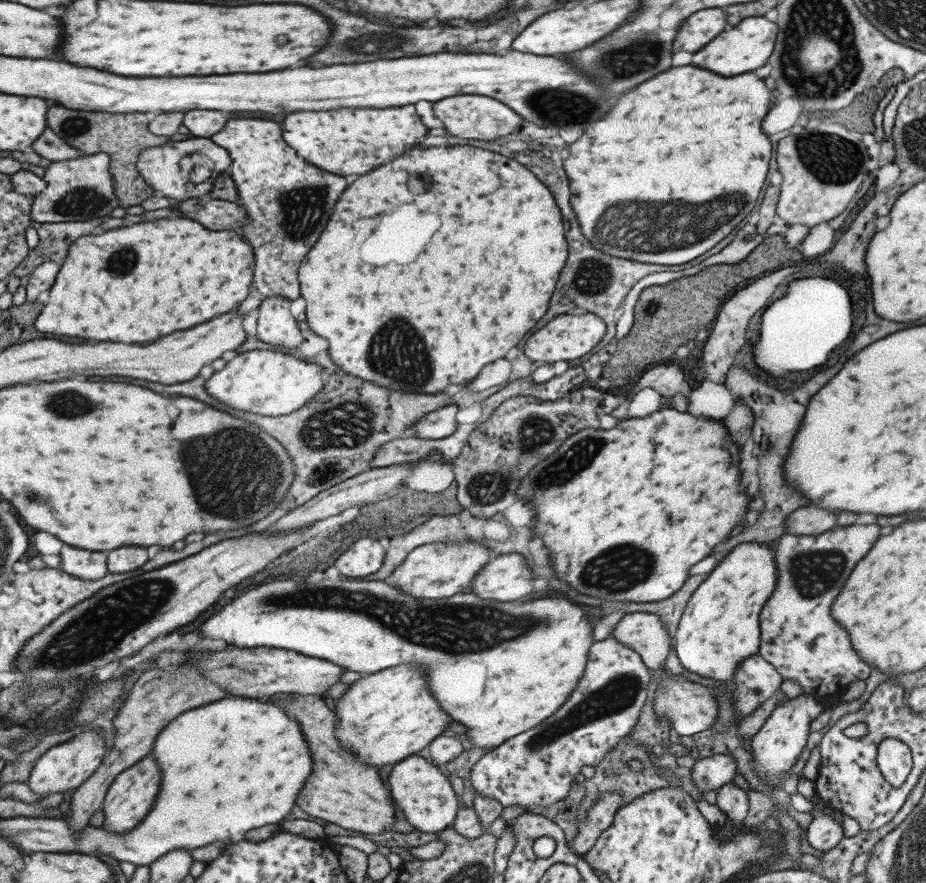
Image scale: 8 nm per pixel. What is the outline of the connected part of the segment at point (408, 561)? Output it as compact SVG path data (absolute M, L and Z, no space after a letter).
M459 539L421 545L411 550L389 573L385 582L415 598L447 598L470 586L479 569L494 558L498 548L483 539Z

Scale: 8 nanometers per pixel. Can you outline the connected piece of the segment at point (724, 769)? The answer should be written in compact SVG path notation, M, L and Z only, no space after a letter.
M715 754L697 759L690 766L691 780L699 790L716 790L735 776L735 759L730 755Z

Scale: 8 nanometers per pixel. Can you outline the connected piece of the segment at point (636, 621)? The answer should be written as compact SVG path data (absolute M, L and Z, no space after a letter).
M645 612L625 613L611 629L610 637L634 650L647 670L655 672L665 668L670 638L657 615Z

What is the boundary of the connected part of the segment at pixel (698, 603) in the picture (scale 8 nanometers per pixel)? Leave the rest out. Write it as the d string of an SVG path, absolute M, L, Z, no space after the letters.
M745 542L735 546L691 593L674 634L674 651L683 670L701 678L727 682L735 676L741 662L758 652L760 643L759 613L776 587L774 548L769 543Z

